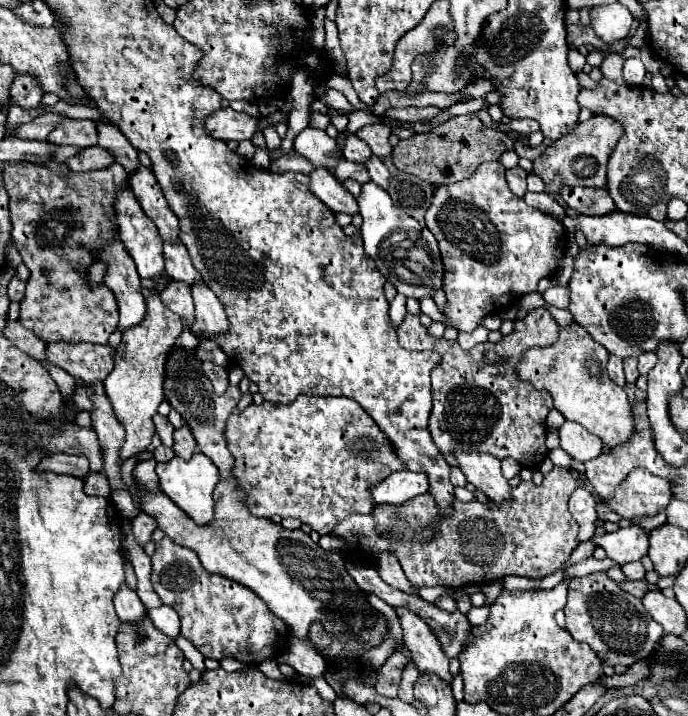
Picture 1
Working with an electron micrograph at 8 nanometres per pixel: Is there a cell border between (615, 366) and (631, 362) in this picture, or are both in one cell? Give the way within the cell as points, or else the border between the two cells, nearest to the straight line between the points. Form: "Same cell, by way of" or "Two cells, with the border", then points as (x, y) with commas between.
Two cells, with the border (624, 360), (623, 365), (626, 382)

